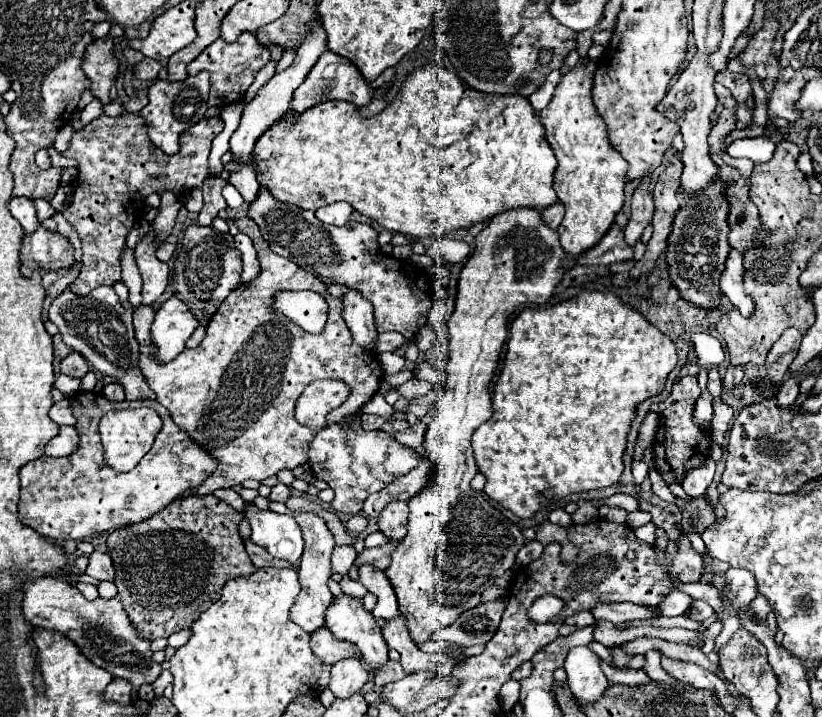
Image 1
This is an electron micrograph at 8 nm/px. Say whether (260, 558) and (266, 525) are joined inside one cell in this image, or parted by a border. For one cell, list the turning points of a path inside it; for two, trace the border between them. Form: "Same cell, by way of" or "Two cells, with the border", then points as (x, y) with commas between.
Two cells, with the border (250, 538), (256, 545), (264, 548), (273, 558), (287, 561), (294, 567)

